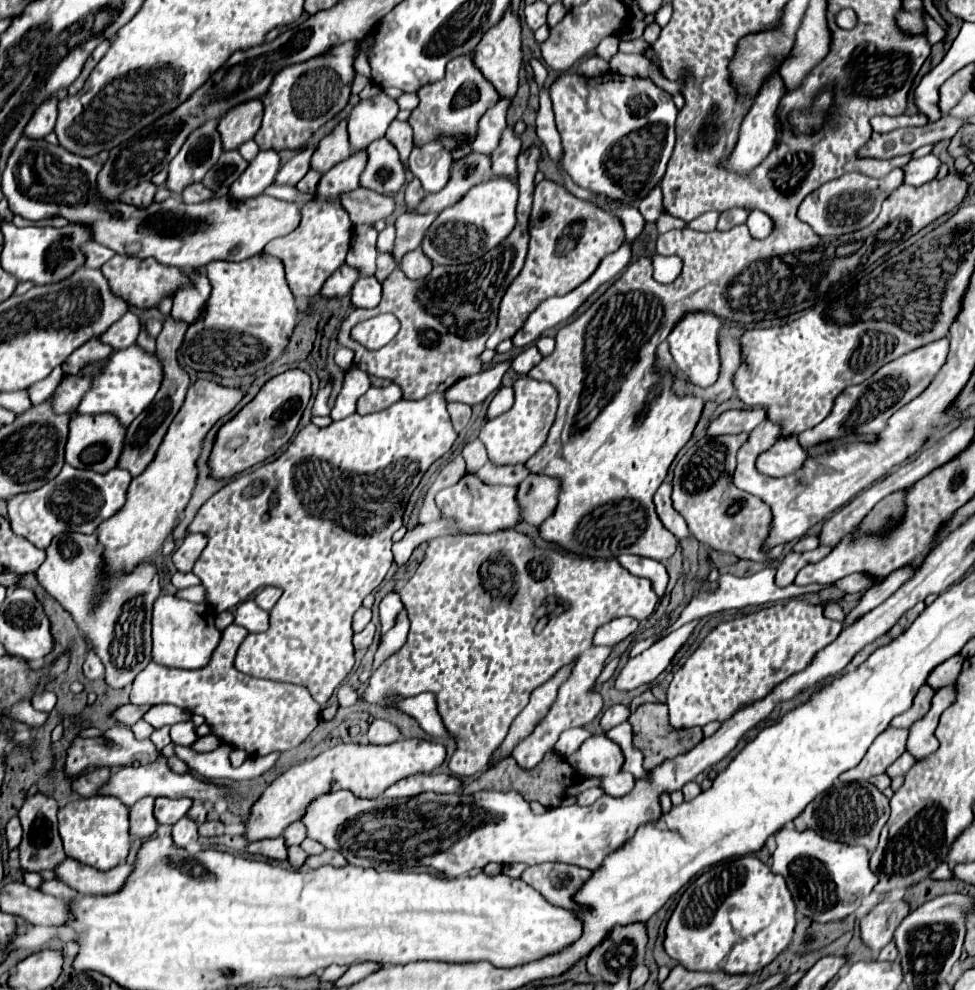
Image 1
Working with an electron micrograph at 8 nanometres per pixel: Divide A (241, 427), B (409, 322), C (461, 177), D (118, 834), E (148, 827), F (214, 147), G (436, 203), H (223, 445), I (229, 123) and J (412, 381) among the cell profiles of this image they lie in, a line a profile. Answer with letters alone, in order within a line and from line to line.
A H
B J
C G
D
E
F
I

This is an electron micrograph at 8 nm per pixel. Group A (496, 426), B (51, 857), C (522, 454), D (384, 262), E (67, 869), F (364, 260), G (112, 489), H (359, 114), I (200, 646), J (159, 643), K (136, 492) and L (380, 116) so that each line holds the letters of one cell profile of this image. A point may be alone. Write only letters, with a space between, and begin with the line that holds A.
A C
B
D
E
F
G
H L
I J
K

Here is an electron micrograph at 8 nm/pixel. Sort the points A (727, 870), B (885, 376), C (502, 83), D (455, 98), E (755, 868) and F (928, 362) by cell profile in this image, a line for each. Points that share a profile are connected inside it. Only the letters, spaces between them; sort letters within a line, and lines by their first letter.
A E
B F
C
D

